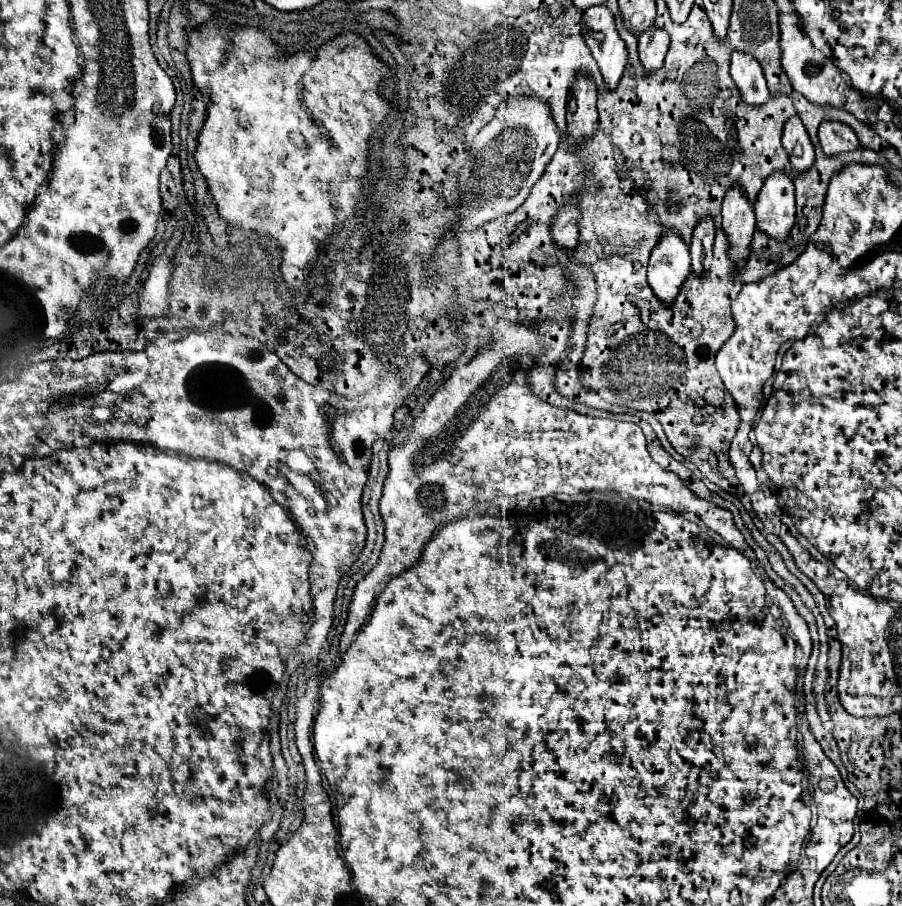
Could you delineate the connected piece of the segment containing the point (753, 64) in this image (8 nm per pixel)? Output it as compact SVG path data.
M734 51L730 75L732 75L732 79L740 91L740 97L746 105L758 107L758 105L764 105L766 101L770 101L770 91L766 87L762 67L758 65L758 61L754 57Z

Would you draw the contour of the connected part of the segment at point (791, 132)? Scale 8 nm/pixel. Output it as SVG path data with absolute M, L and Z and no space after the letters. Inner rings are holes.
M792 117L784 125L784 135L782 135L782 145L788 153L790 165L794 173L804 173L806 169L812 167L814 163L814 147L810 143L810 137L798 117Z

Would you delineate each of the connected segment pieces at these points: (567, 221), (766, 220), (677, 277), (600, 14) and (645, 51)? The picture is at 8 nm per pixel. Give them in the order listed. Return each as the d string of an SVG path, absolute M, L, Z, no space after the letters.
M574 203L566 205L558 213L558 219L556 219L554 227L552 227L554 241L564 249L574 249L576 243L578 243L578 231L576 231L576 225L574 225L578 215L580 215L580 211L574 207Z
M784 173L770 175L754 203L756 227L776 241L786 241L794 225L794 183Z
M666 231L650 255L648 263L648 285L654 295L672 305L676 295L690 275L690 251L676 231Z
M606 5L590 7L590 11L584 11L582 37L600 67L604 89L614 91L624 73L628 55L626 55L626 45L616 33L614 17L606 9Z
M652 27L652 31L646 31L646 35L638 37L638 55L646 73L662 69L664 57L668 53L668 43L670 37L666 35L666 31L656 27Z

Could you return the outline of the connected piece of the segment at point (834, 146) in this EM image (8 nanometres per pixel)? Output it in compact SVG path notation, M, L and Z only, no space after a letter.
M824 121L818 129L818 139L826 157L840 155L842 151L856 151L860 147L854 131L844 123Z

